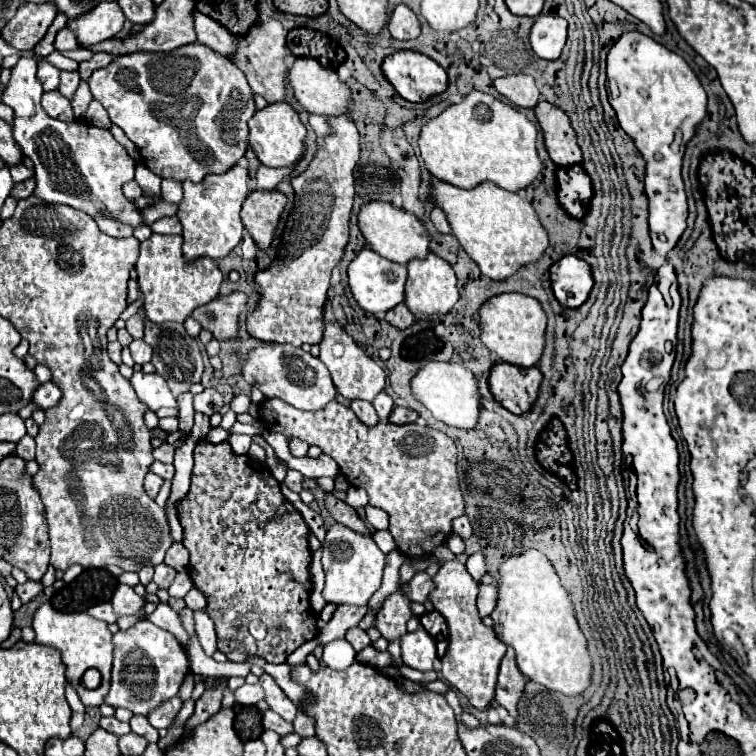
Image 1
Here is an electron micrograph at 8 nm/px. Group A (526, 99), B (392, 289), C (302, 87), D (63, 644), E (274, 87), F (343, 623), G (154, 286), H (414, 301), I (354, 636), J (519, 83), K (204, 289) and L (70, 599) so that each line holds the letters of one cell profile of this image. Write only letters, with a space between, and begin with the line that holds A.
A J
B
C
D
E
F
G K
H
I
L

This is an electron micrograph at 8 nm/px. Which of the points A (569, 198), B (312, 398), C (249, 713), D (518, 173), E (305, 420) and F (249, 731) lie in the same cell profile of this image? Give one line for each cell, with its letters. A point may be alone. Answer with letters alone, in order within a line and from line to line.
A
B
C F
D
E

